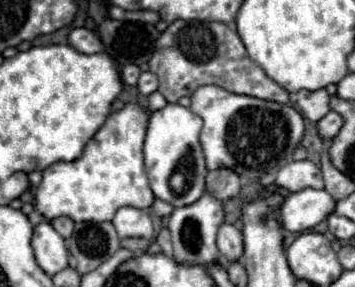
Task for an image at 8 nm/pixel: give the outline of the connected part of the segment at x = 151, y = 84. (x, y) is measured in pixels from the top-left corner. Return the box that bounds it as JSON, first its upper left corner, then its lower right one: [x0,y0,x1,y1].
[138,71,158,95]

